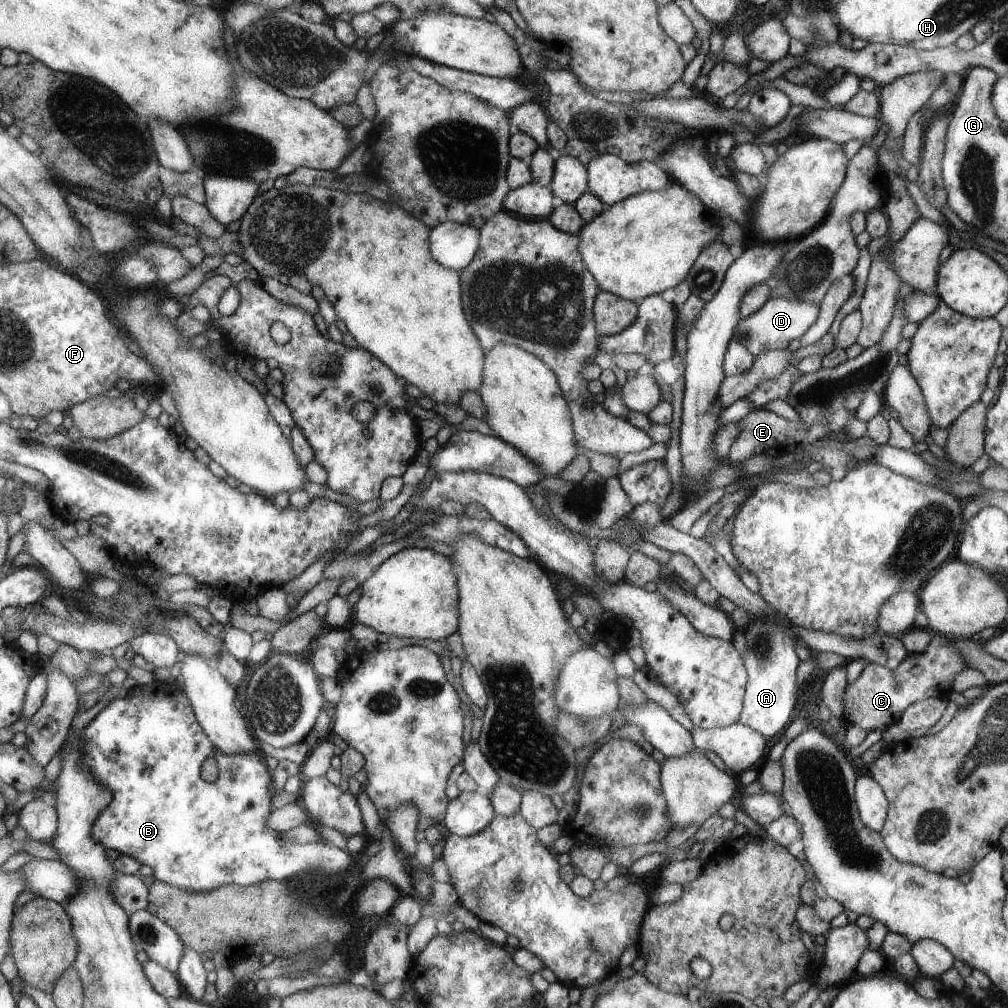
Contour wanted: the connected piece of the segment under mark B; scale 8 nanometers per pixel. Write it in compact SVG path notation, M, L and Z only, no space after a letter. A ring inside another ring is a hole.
M156 680L152 684L146 686L136 685L124 698L116 698L110 702L81 732L85 733L85 752L87 763L90 768L97 774L98 780L102 780L102 784L110 786L113 790L113 802L109 805L102 816L98 819L97 824L93 828L94 840L98 840L105 845L105 848L116 850L120 856L131 856L134 860L138 860L141 865L150 866L154 870L154 879L164 882L188 892L212 892L216 888L223 885L236 884L239 886L251 886L252 884L262 883L264 880L280 880L285 881L289 877L302 872L319 872L323 876L340 875L346 870L354 870L358 864L358 856L350 854L348 851L340 850L334 845L325 842L316 842L316 844L298 844L298 842L286 842L280 832L270 829L268 826L270 817L270 786L272 786L272 778L268 772L267 765L262 756L252 756L252 754L222 754L218 752L218 748L213 746L202 728L196 721L196 717L190 702L183 689L180 689L172 682L162 682ZM214 758L214 762L218 765L219 776L215 782L205 782L202 780L201 767L208 760Z

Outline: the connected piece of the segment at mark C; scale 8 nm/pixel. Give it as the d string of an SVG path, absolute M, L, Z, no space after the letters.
M934 634L926 652L909 654L896 670L868 664L856 681L850 682L850 686L846 688L843 721L858 725L868 733L874 730L884 732L886 728L897 724L915 703L928 698L947 700L948 694L953 691L953 677L964 668L967 668L966 660L954 650L950 639Z

